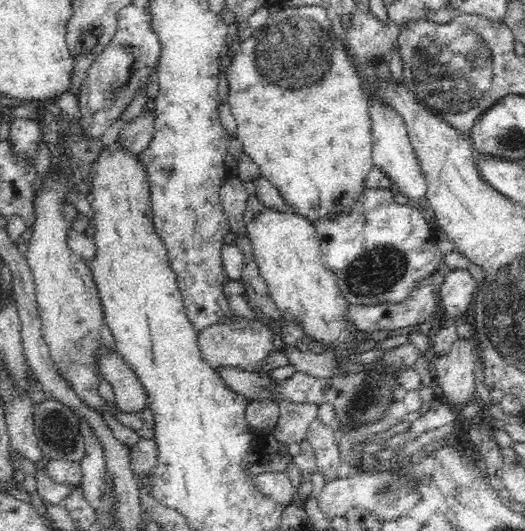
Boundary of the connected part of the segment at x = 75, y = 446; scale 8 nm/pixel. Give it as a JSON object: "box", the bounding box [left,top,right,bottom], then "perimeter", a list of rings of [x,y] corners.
{"box":[33,396,85,462],"perimeter":[[[53,396],[33,404],[34,433],[46,460],[79,462],[85,456],[85,441],[70,407]]]}

